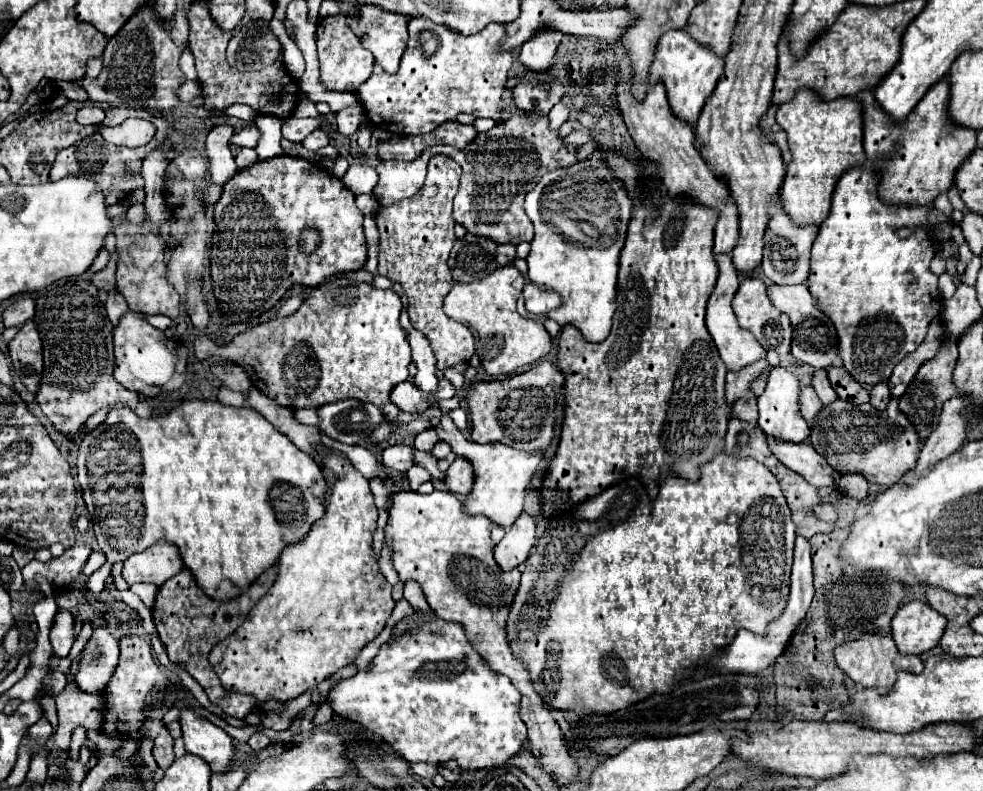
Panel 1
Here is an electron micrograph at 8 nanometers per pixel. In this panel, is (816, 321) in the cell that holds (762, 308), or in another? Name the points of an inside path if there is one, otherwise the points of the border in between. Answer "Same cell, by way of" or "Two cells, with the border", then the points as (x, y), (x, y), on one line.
Two cells, with the border (768, 283), (767, 294), (770, 298), (770, 301), (780, 311), (782, 311), (782, 313), (785, 313), (789, 317), (792, 326), (792, 340), (790, 353)

